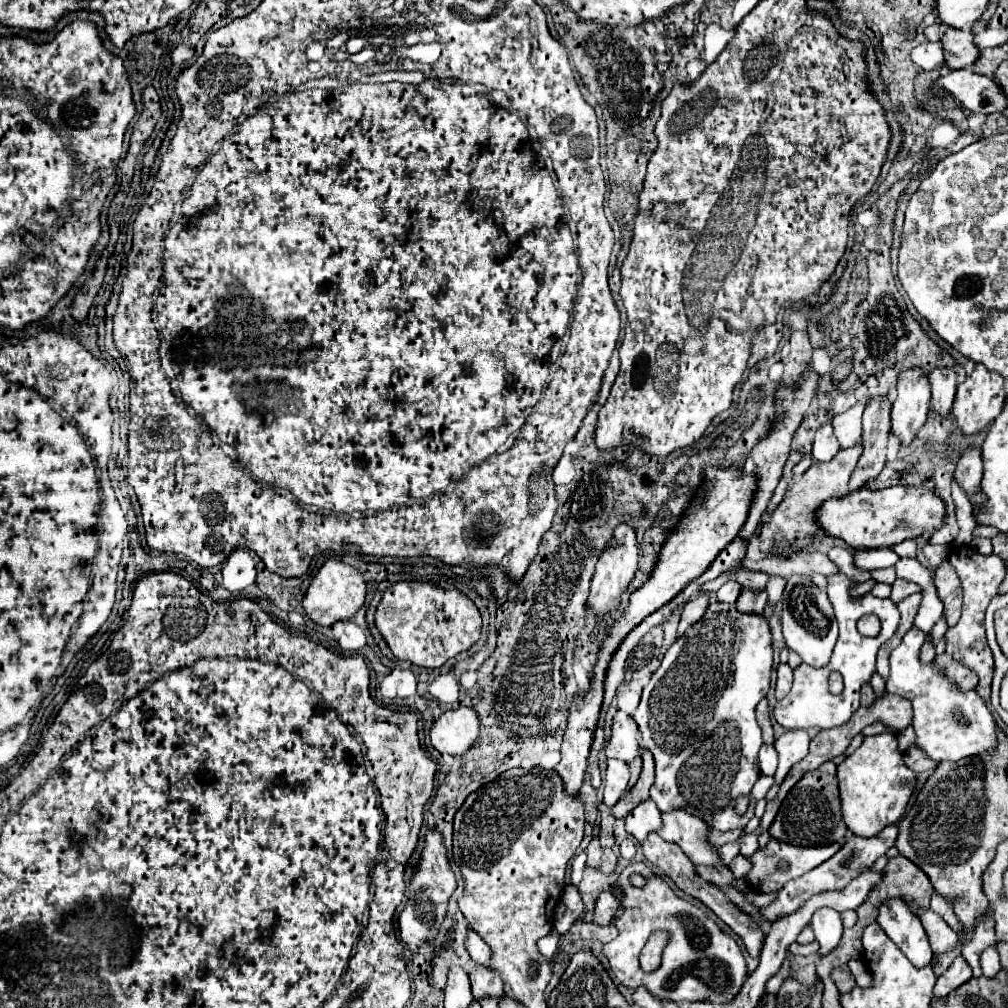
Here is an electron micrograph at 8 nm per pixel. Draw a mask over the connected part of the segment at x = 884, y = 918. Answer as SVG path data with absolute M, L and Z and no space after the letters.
M885 899L877 915L879 927L885 935L897 943L911 963L923 967L933 959L933 951L927 941L927 933L919 917L909 909L903 899Z

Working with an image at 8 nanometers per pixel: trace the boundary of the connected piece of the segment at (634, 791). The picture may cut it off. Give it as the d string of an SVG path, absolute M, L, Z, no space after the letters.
M641 749L641 757L643 757L641 775L639 775L637 783L613 805L613 815L615 817L627 817L627 813L633 807L637 807L645 799L649 799L649 789L651 789L653 779L655 779L655 763L653 763L653 755L651 755L649 749Z

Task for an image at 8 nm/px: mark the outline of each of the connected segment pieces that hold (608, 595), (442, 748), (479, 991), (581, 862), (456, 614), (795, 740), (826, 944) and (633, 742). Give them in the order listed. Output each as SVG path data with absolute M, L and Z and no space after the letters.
M627 523L615 527L613 537L609 541L609 545L603 549L603 555L597 561L593 579L591 579L591 593L589 593L589 607L593 607L593 611L597 615L603 615L607 611L613 611L619 603L619 597L623 593L623 589L633 581L633 575L637 571L637 537L635 537L635 529Z
M471 707L445 711L431 725L429 739L439 753L461 755L479 737L479 719Z
M473 965L473 969L469 971L469 979L471 979L471 989L473 989L475 999L481 999L481 997L501 999L503 997L505 985L499 979L499 973L493 971L491 967Z
M581 853L581 855L575 857L573 867L571 867L571 883L573 885L579 885L579 881L581 881L581 875L583 875L583 869L585 869L585 861L587 861L585 853Z
M405 581L391 585L377 607L375 621L397 659L427 669L437 669L445 661L467 651L481 635L481 615L477 607L455 587L431 583Z
M801 729L787 731L775 741L775 749L777 749L777 755L779 755L779 767L777 767L777 773L775 773L777 783L783 783L787 771L807 755L809 741L811 741L809 733L801 731Z
M821 907L813 913L811 927L815 931L815 939L821 945L821 949L819 949L821 955L827 955L827 951L831 951L839 943L841 933L843 933L839 913L835 909L829 909L829 907Z
M617 711L611 723L611 737L605 743L605 757L615 757L625 763L633 761L639 753L637 723L623 711Z

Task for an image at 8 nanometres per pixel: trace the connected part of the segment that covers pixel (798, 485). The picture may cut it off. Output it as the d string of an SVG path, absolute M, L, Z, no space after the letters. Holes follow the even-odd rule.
M859 441L857 445L849 447L849 449L841 449L831 461L827 463L813 463L799 481L793 483L793 487L787 491L785 499L779 503L779 507L773 511L771 521L767 525L763 525L759 541L761 541L761 551L765 555L791 555L797 553L801 547L811 543L811 535L817 533L817 523L813 519L815 509L819 507L821 501L829 499L829 497L841 497L847 491L847 483L849 477L859 461L863 453L863 441ZM793 547L793 551L789 549Z

